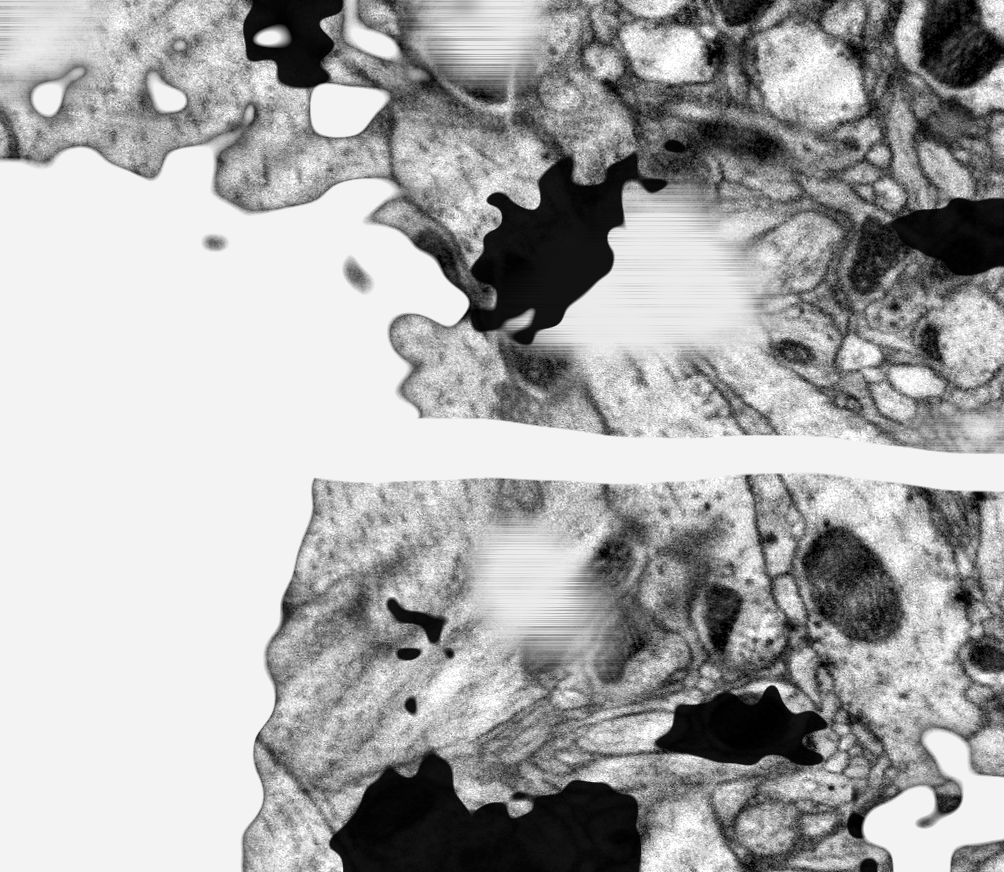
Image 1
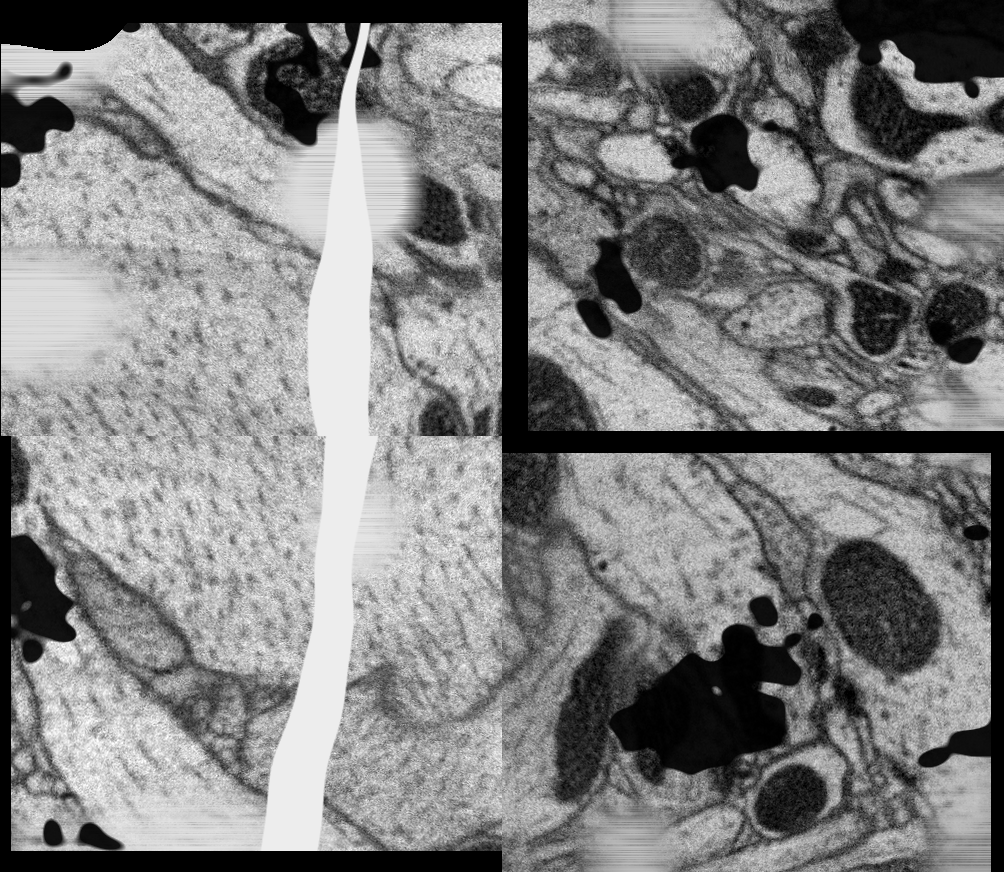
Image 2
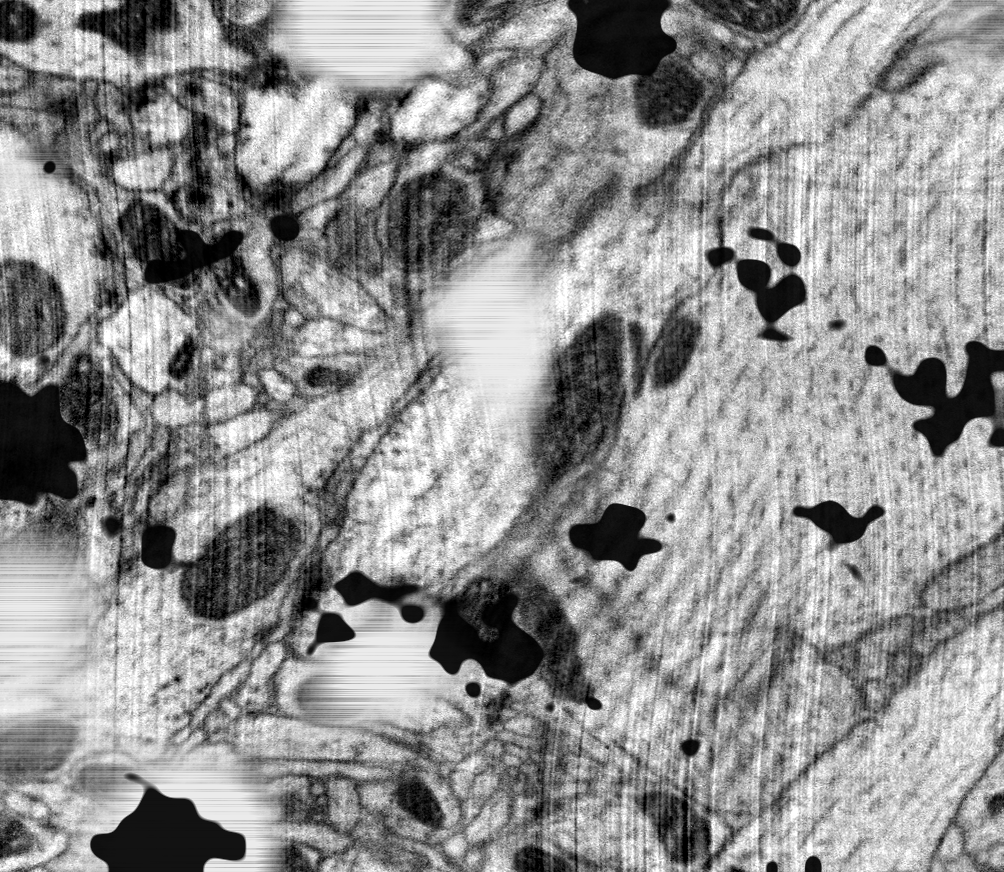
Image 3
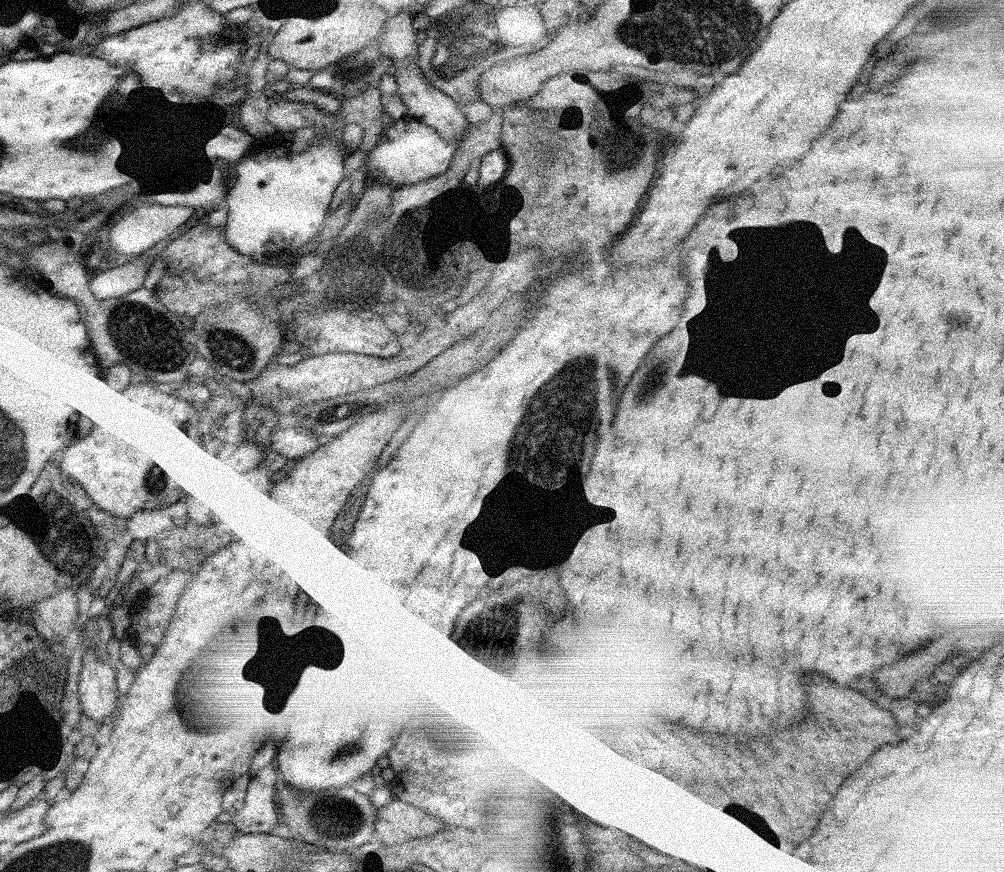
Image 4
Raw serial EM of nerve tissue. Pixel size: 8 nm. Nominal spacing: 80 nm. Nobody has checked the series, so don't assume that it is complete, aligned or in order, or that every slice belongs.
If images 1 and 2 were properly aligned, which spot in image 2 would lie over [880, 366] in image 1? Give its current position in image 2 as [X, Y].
[914, 404]

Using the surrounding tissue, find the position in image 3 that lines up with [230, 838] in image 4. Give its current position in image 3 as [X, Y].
[223, 716]

